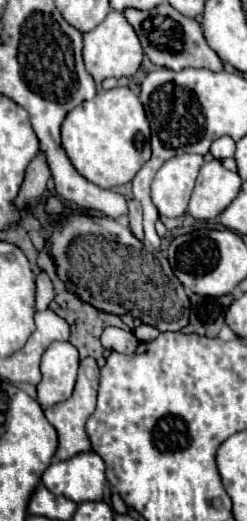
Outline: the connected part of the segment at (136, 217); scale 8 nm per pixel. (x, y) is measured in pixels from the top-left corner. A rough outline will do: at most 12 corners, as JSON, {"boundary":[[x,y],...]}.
{"boundary":[[136,199],[128,203],[130,207],[130,229],[138,239],[142,233],[142,207]]}

